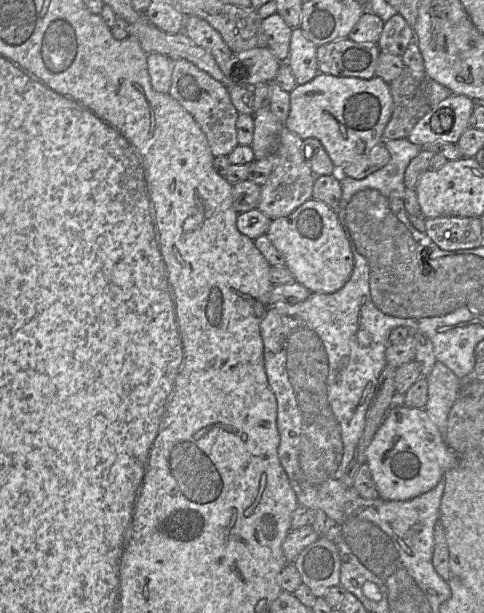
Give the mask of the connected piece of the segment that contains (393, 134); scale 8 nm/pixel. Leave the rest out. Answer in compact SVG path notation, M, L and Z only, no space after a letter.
M405 66L401 75L389 83L394 108L383 132L383 143L407 139L416 123L431 109L424 95L425 77L425 71Z

